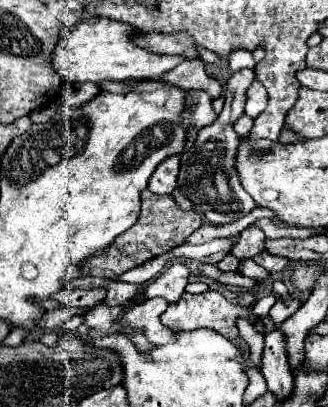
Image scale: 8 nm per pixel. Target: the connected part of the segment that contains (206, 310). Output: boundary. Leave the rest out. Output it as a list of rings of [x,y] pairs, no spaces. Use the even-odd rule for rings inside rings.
[[[205,291],[201,295],[191,295],[191,293],[183,293],[179,297],[177,303],[171,303],[165,313],[159,317],[161,323],[169,329],[177,329],[177,331],[193,331],[193,329],[213,329],[217,333],[221,333],[223,337],[229,337],[231,341],[239,339],[239,331],[237,331],[237,317],[251,317],[251,313],[239,305],[229,303],[221,293],[217,291]]]

